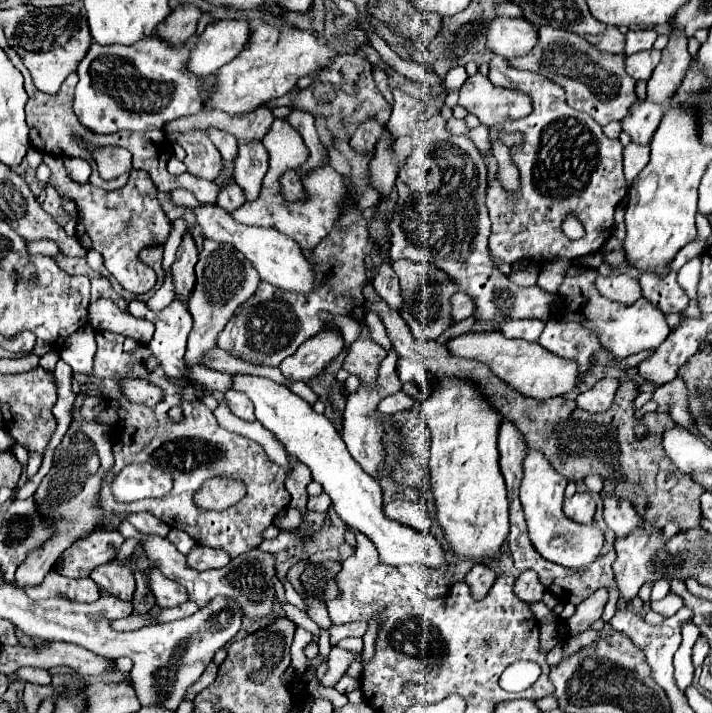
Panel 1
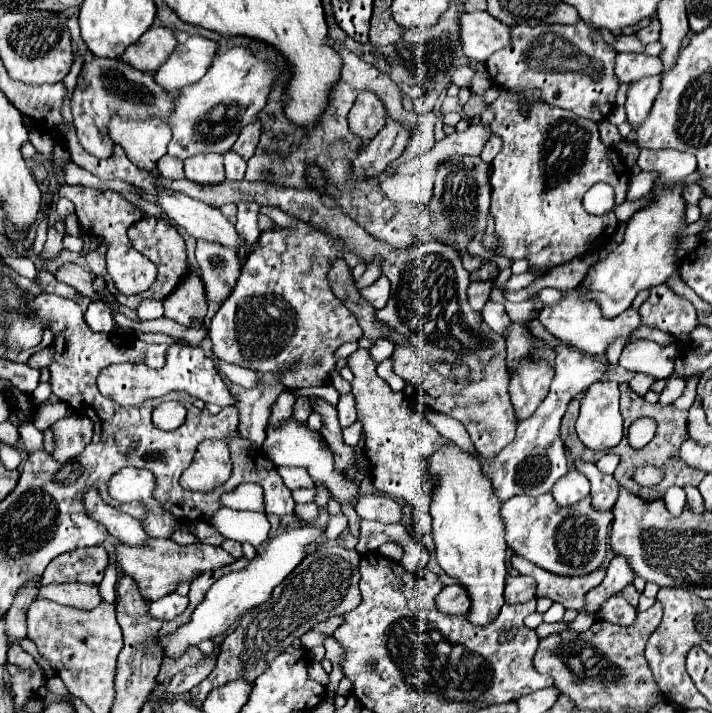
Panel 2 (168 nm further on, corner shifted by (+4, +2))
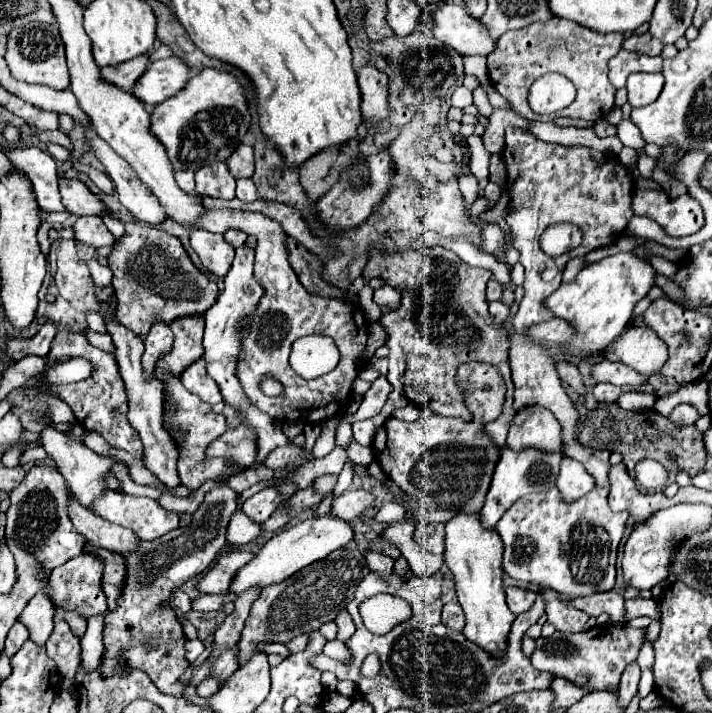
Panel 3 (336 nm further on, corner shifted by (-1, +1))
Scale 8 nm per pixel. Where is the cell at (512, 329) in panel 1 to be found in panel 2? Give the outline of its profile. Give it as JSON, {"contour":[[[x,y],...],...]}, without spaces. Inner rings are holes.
{"contour":[[[498,302],[486,304],[486,306],[482,308],[482,318],[484,318],[484,322],[486,322],[494,332],[498,332],[500,336],[506,336],[508,326],[510,326],[510,322],[512,322],[512,320],[508,318],[504,306],[498,304]]]}

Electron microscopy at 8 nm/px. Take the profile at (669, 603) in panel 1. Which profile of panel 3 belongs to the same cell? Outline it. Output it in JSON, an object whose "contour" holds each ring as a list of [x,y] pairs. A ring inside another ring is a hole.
{"contour":[[[631,625],[593,627],[585,633],[573,633],[567,637],[559,637],[559,633],[553,633],[549,639],[539,637],[535,641],[531,663],[539,671],[547,671],[555,677],[565,677],[579,685],[587,685],[589,691],[617,689],[625,665],[637,659],[643,641],[645,629],[633,629]]]}

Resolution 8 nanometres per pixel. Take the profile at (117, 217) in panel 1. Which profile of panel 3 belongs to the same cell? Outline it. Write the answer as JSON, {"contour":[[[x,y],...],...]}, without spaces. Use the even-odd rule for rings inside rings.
{"contour":[[[59,179],[59,193],[65,209],[77,217],[83,215],[103,215],[103,203],[79,181],[79,179]]]}

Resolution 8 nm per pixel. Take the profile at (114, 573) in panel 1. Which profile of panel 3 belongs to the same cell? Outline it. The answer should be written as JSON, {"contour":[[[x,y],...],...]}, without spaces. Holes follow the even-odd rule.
{"contour":[[[37,593],[29,603],[27,607],[23,609],[19,621],[23,621],[23,625],[27,625],[29,629],[29,635],[33,637],[35,643],[39,645],[45,645],[47,637],[51,635],[51,601],[47,595],[43,593]]]}

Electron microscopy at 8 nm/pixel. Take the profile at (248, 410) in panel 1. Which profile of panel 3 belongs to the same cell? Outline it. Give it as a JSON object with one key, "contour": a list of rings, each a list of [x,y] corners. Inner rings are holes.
{"contour":[[[203,359],[195,361],[193,365],[189,365],[183,371],[181,381],[183,381],[183,387],[189,393],[197,395],[201,401],[205,401],[209,405],[215,405],[215,403],[221,403],[223,401],[223,397],[219,393],[219,387],[215,387],[215,381],[211,381],[211,377],[207,377]]]}

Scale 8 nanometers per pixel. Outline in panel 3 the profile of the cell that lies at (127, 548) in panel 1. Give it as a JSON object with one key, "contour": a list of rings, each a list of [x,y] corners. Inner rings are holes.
{"contour":[[[99,615],[99,617],[93,617],[91,621],[87,621],[87,631],[85,635],[81,637],[81,647],[83,647],[83,653],[81,653],[81,659],[83,659],[83,671],[85,673],[91,673],[99,667],[99,659],[101,659],[101,651],[103,651],[103,617],[105,615]]]}

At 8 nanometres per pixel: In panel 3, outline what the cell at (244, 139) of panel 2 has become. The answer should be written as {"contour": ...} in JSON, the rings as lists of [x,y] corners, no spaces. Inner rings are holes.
{"contour":[[[239,145],[237,151],[227,159],[227,167],[235,179],[251,177],[255,165],[253,165],[253,149],[251,145]]]}

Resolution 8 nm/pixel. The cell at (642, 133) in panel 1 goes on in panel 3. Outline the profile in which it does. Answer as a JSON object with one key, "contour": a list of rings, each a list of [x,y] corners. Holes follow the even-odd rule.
{"contour":[[[631,73],[627,77],[627,91],[629,103],[633,107],[643,107],[653,103],[661,89],[663,89],[663,75],[661,73]]]}

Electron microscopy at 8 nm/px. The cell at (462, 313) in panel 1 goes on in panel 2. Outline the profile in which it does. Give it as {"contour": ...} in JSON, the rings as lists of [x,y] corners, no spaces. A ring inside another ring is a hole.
{"contour":[[[472,282],[470,286],[468,286],[468,304],[470,304],[470,308],[474,308],[474,310],[482,310],[482,306],[484,306],[484,302],[488,300],[488,296],[490,296],[490,290],[492,290],[492,284],[490,282]]]}

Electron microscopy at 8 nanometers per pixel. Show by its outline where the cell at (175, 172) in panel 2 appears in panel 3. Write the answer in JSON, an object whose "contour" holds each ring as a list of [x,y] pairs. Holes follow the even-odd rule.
{"contour":[[[179,171],[175,173],[175,181],[177,185],[185,191],[185,193],[195,193],[195,181],[193,181],[193,171]]]}

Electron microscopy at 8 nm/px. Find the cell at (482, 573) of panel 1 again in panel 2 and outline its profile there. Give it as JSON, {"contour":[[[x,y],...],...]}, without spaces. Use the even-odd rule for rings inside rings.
{"contour":[[[462,584],[446,586],[438,596],[438,608],[450,614],[464,614],[470,610],[470,596]]]}

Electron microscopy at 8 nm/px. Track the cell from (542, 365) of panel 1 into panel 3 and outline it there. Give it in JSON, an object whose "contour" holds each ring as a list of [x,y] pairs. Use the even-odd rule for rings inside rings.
{"contour":[[[523,409],[523,413],[517,413],[511,421],[507,447],[513,451],[539,449],[561,453],[563,445],[559,423],[555,423],[555,417],[551,417],[549,409]]]}

